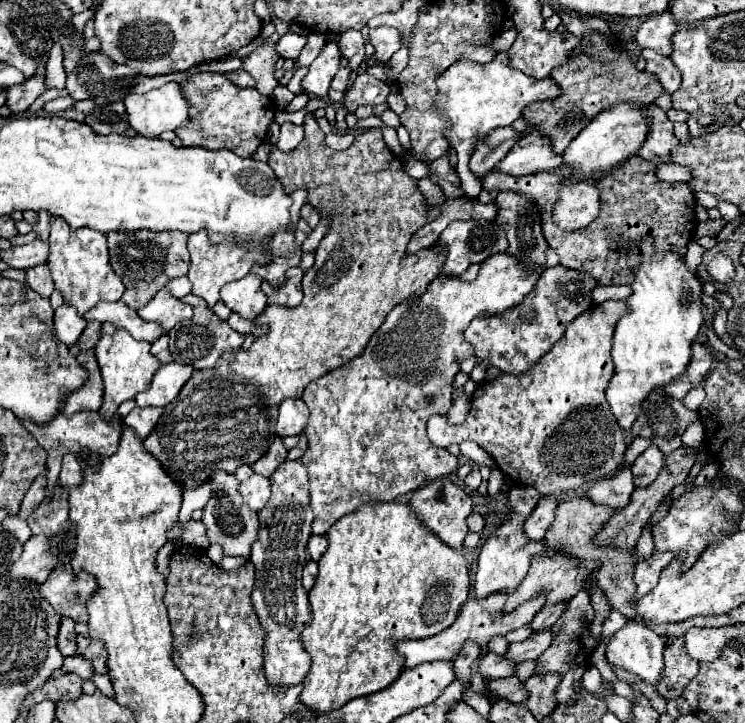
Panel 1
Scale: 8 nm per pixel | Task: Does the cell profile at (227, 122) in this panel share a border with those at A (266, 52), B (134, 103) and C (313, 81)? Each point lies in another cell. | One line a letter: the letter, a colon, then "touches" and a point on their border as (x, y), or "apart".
A: touches (262, 94)
B: touches (188, 107)
C: apart

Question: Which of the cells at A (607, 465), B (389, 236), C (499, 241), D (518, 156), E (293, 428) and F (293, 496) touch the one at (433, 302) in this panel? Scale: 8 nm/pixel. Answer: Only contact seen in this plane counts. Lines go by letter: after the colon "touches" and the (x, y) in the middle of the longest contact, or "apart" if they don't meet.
A: touches (427, 434)
B: touches (370, 337)
C: touches (492, 254)
D: apart
E: touches (308, 410)
F: touches (308, 494)

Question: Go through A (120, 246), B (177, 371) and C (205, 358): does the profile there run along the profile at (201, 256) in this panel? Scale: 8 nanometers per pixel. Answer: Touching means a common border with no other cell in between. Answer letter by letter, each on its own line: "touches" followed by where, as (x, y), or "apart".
A: touches (188, 254)
B: apart
C: touches (203, 299)

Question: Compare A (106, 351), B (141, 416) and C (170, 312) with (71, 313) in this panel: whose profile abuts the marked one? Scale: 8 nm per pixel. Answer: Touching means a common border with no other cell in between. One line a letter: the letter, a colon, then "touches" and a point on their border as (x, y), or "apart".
A: apart
B: apart
C: apart

